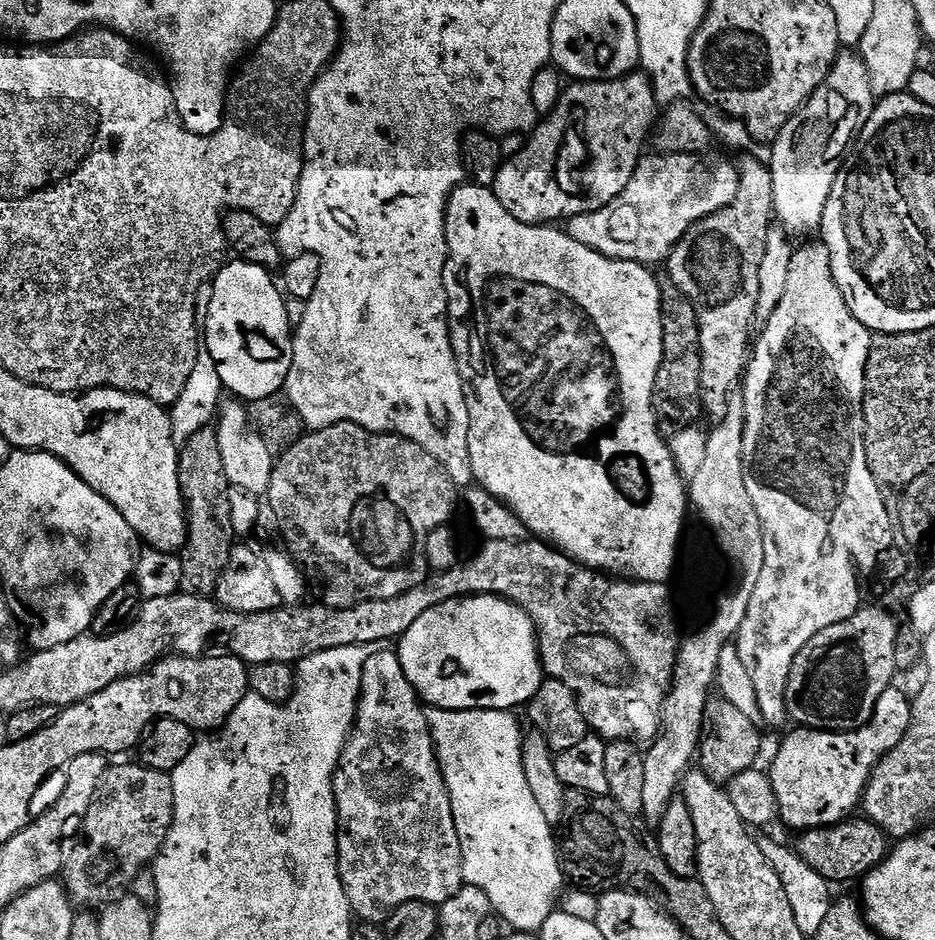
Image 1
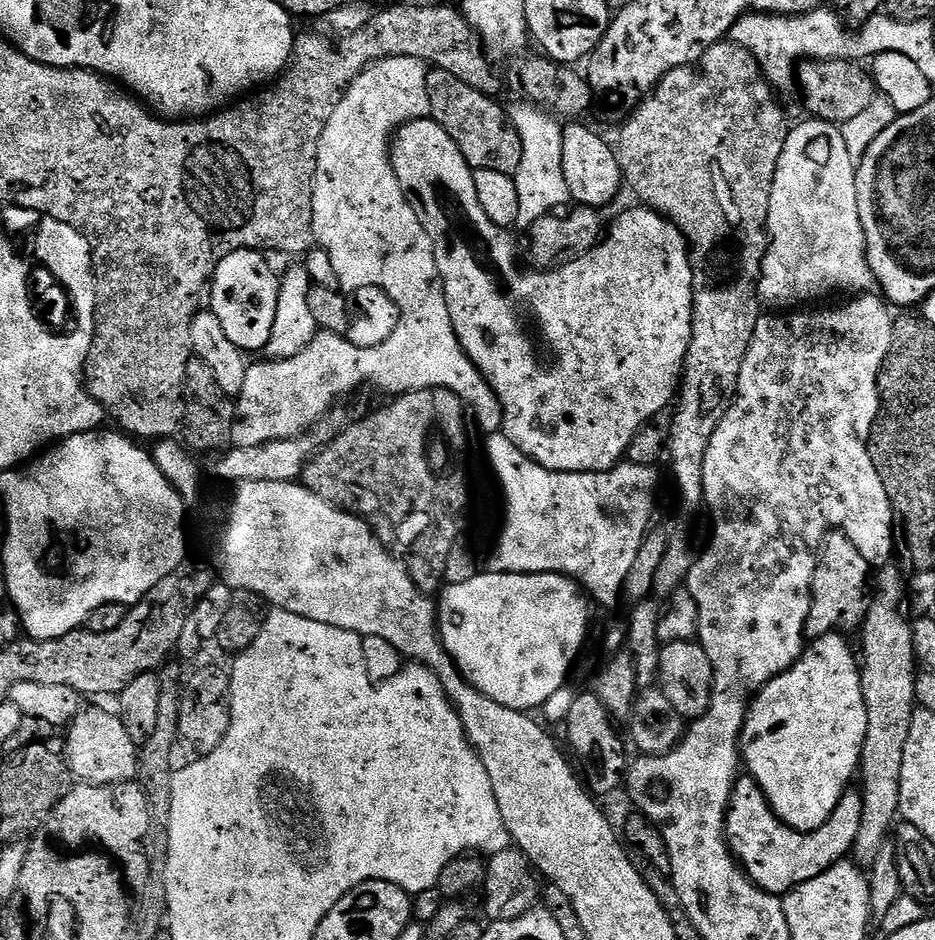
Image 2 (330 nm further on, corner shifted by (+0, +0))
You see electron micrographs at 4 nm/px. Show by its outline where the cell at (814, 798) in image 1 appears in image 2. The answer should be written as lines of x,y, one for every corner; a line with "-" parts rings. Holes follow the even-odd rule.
744,774
732,788
728,803
728,817
724,819
724,831
732,855
742,865
751,880
763,892
771,896
785,897
802,882
818,878
835,864
841,863
844,856
853,851
858,838
858,826
862,826
862,806
864,799
859,791
849,790
838,802
834,814
818,830
799,832
783,824
772,813
764,791
754,777

